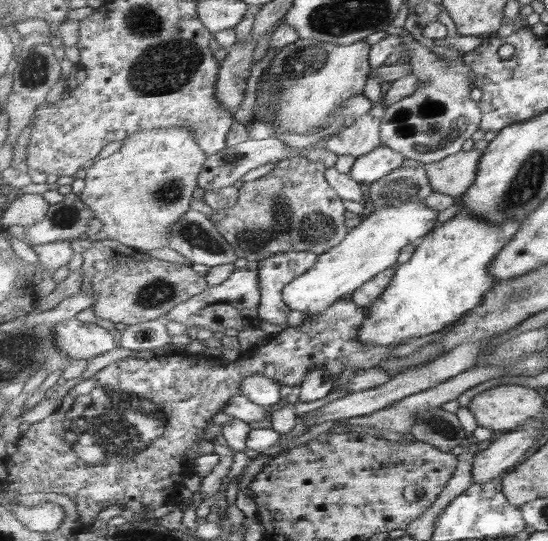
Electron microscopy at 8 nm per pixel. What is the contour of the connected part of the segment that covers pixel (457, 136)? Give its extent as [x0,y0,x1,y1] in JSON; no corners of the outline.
[381,35,481,165]

